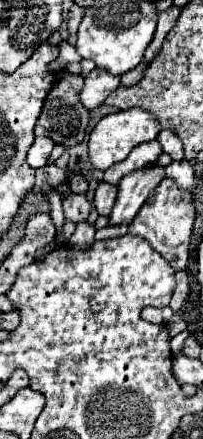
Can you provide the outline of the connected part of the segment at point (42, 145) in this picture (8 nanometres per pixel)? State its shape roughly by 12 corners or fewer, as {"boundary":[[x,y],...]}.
{"boundary":[[37,136],[27,152],[27,164],[41,168],[53,150],[49,136]]}

